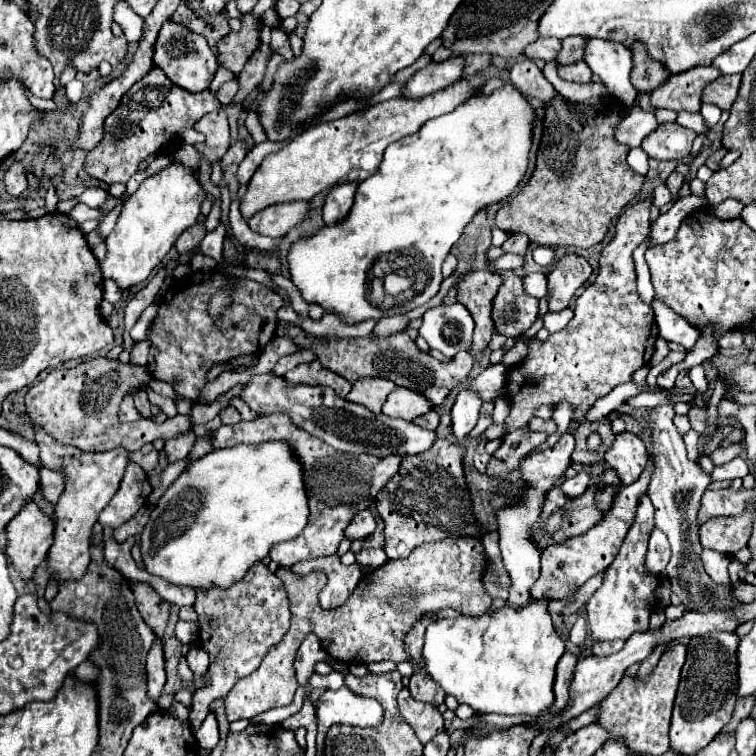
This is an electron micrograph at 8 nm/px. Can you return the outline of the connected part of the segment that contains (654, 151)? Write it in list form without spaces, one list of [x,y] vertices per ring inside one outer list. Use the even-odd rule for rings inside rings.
[[[660,124],[652,136],[644,138],[642,148],[654,160],[682,160],[690,154],[696,132],[680,124]]]

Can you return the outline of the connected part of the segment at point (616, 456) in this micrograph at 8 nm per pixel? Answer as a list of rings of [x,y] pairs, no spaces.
[[[630,432],[618,434],[604,454],[604,462],[616,470],[622,486],[628,486],[640,478],[646,468],[646,460],[644,442]]]

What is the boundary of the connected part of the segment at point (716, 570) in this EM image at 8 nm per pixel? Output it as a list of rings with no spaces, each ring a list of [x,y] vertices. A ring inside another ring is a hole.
[[[704,550],[702,552],[702,564],[706,568],[706,574],[718,582],[718,584],[724,584],[724,586],[730,586],[730,576],[728,576],[728,564],[730,564],[730,558],[720,554],[720,552],[708,552]],[[710,558],[714,558],[716,562],[710,562]]]

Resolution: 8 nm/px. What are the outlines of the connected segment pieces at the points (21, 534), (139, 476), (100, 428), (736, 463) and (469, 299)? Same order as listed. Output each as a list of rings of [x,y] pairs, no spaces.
[[[26,504],[4,530],[4,552],[10,558],[10,564],[24,580],[32,580],[34,570],[46,558],[48,548],[52,546],[52,520],[48,520],[48,516],[44,516],[36,504]]]
[[[130,462],[126,466],[118,492],[114,494],[110,504],[104,508],[104,512],[100,512],[98,522],[110,528],[122,526],[146,504],[150,492],[152,488],[148,484],[146,472],[138,464]]]
[[[94,358],[88,362],[78,364],[76,368],[54,368],[42,382],[34,384],[26,394],[26,408],[28,418],[36,420],[52,438],[76,446],[82,452],[106,452],[114,448],[124,448],[128,452],[140,450],[144,444],[154,442],[156,438],[170,440],[174,436],[180,436],[184,432],[192,430],[190,416],[174,416],[166,422],[158,424],[152,420],[138,420],[130,424],[118,422],[118,406],[124,394],[130,392],[130,388],[138,388],[144,382],[150,382],[152,376],[146,370],[146,366],[130,366],[122,364],[120,360],[108,360],[108,358]]]
[[[734,458],[722,466],[716,466],[712,472],[712,480],[714,482],[722,482],[722,480],[734,480],[734,478],[744,478],[750,472],[748,464],[744,458]]]
[[[480,210],[470,222],[468,228],[464,228],[464,236],[460,236],[458,244],[452,246],[452,254],[458,258],[458,268],[456,272],[466,274],[464,280],[458,284],[458,302],[466,306],[466,310],[470,312],[472,320],[474,320],[474,336],[472,336],[472,346],[468,348],[468,352],[472,356],[480,354],[482,350],[488,348],[490,338],[494,334],[494,324],[490,318],[492,312],[492,296],[496,294],[496,288],[500,286],[500,278],[492,274],[492,268],[488,266],[486,260],[486,248],[490,246],[490,224],[486,220],[486,210]]]

